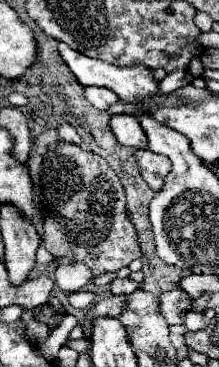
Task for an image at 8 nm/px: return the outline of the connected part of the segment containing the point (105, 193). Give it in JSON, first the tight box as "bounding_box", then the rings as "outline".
{"bounding_box":[39,141,141,275],"outline":[[[59,141],[43,155],[39,183],[39,187],[43,187],[39,189],[39,195],[43,199],[43,241],[53,257],[87,261],[93,275],[117,271],[121,267],[127,267],[133,259],[141,257],[135,225],[125,205],[125,189],[113,169],[103,161],[103,157],[83,151],[79,145]]]}

